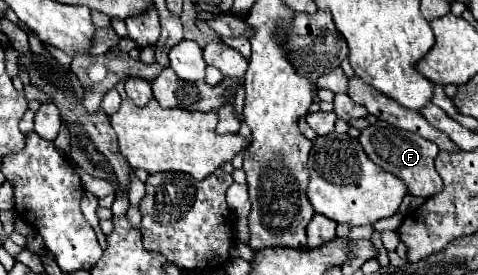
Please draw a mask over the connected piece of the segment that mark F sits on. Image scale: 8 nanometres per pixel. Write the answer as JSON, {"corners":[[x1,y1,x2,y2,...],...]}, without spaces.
{"corners":[[376,121,374,125,368,125,364,131,360,131,358,137,360,145,364,147,366,155,380,165,382,169,386,169,388,173,400,177,406,185,410,195,414,197,432,197,438,191,442,191,442,179,434,169,434,159,438,155,438,145,404,129,396,129,394,125,388,125,384,121]]}

